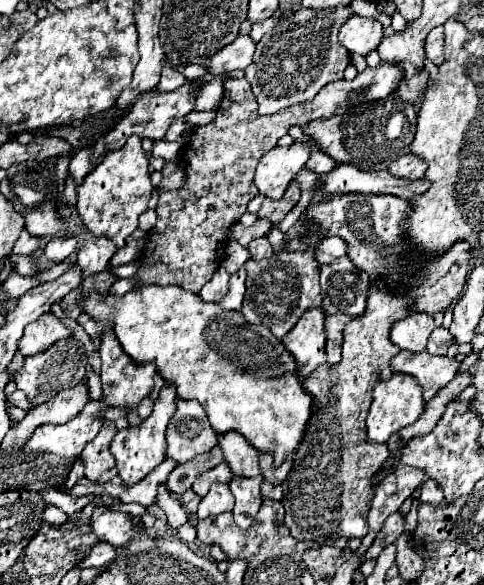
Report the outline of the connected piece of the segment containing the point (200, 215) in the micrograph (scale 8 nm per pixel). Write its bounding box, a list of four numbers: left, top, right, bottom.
[135,64,403,292]

